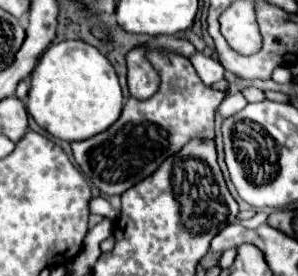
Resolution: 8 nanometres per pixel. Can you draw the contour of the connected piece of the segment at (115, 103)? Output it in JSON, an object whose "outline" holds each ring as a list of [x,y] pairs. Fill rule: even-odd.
{"outline":[[[64,40],[52,44],[36,64],[28,90],[28,114],[54,138],[76,142],[110,128],[124,106],[124,96],[110,62],[88,42]]]}

